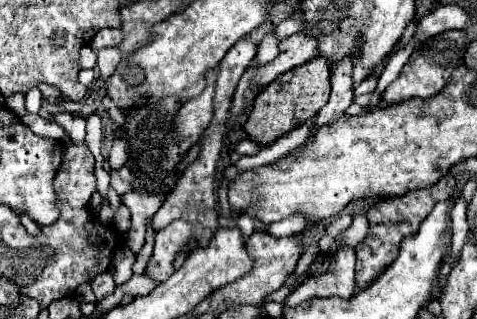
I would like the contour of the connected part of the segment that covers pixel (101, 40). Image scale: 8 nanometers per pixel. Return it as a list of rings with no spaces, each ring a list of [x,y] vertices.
[[[102,30],[92,40],[92,48],[100,46],[118,46],[122,42],[122,30]]]

